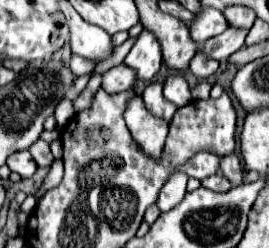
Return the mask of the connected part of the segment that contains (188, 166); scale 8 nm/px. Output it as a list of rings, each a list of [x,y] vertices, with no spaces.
[[[204,152],[204,154],[196,154],[192,160],[188,160],[182,170],[192,176],[192,178],[206,178],[206,176],[212,176],[218,172],[218,166],[220,166],[220,156],[216,154],[210,154],[210,152]]]

